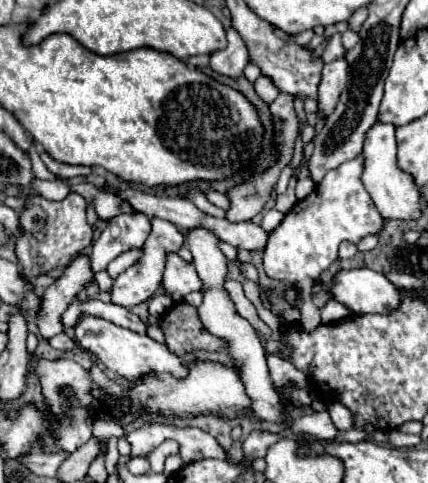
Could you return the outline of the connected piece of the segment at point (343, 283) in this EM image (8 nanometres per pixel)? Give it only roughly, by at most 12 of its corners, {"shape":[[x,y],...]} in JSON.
{"shape":[[369,268],[339,270],[329,294],[355,314],[387,314],[405,292]]}

